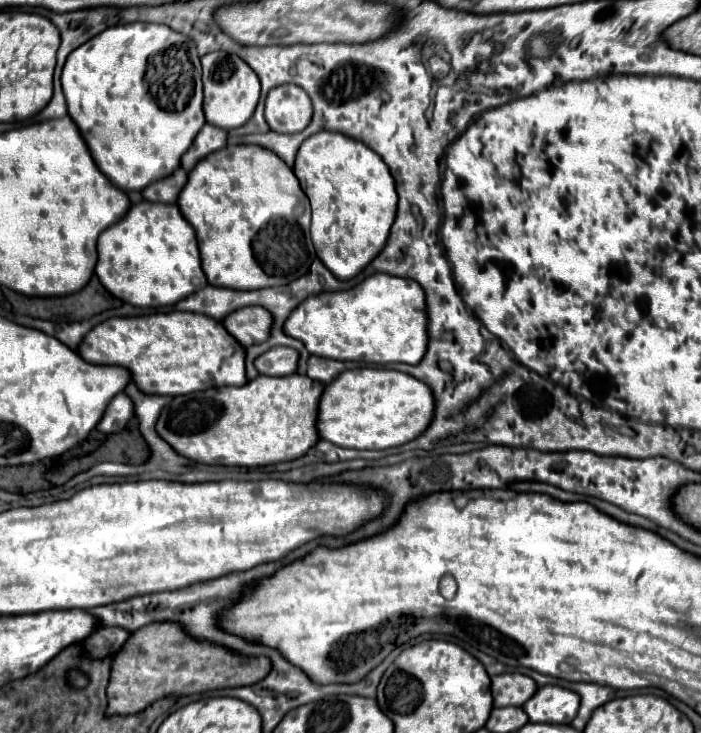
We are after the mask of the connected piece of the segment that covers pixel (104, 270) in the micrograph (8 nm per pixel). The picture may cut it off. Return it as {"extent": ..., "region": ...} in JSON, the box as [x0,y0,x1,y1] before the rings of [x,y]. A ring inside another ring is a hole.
{"extent":[95,200,207,308],"region":[[[145,200],[139,204],[133,204],[119,222],[111,224],[107,230],[99,234],[97,254],[99,258],[97,258],[95,274],[99,276],[101,284],[115,298],[129,302],[133,306],[139,306],[139,308],[145,308],[145,306],[157,308],[157,306],[177,304],[179,300],[207,286],[207,278],[199,262],[199,248],[197,248],[195,232],[189,226],[189,222],[183,218],[183,214],[179,212],[177,204],[147,204]]]}

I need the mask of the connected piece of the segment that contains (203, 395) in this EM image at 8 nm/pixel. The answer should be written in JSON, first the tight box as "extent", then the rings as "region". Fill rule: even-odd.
{"extent":[155,376,323,468],"region":[[[257,376],[243,386],[175,396],[163,406],[155,430],[175,452],[199,464],[257,468],[295,460],[319,440],[315,416],[321,392],[323,384],[307,376]]]}

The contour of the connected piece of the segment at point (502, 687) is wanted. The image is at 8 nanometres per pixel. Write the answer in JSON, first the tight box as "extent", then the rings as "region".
{"extent":[491,674,537,706],"region":[[[499,674],[491,678],[493,706],[523,706],[537,690],[533,678],[525,674]]]}

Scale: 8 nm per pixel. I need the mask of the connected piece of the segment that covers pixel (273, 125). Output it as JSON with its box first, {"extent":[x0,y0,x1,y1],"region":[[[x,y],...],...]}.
{"extent":[265,86,313,134],"region":[[[277,86],[267,94],[265,120],[271,130],[279,134],[293,134],[307,128],[313,108],[307,92],[299,86]]]}

